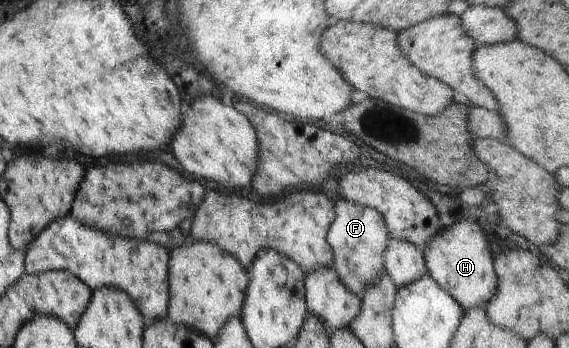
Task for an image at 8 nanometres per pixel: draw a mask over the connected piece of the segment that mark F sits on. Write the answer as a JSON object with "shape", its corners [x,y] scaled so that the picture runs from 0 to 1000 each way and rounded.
{"shape":[[[601,572],[587,589],[587,606],[589,632],[573,678],[575,701],[587,730],[585,767],[599,816],[634,859],[650,822],[663,816],[675,779],[677,716],[687,684],[673,624],[659,601],[633,595]]]}

